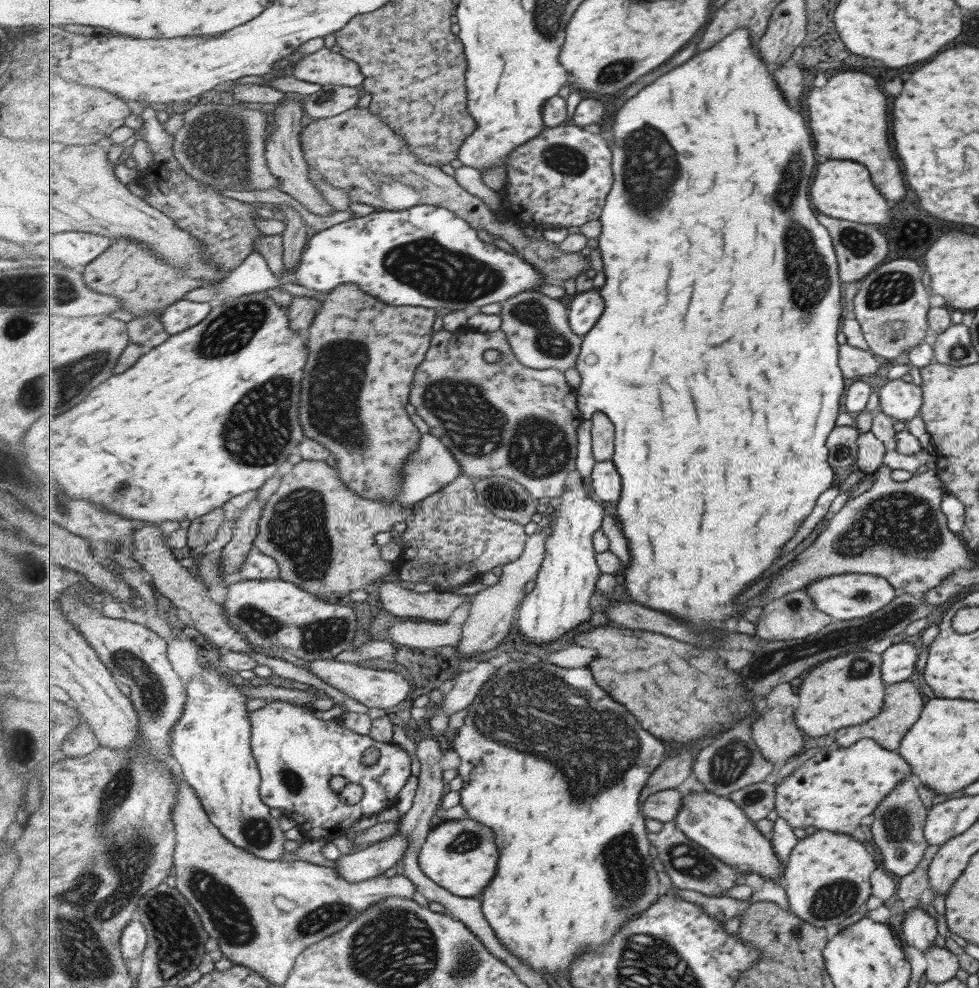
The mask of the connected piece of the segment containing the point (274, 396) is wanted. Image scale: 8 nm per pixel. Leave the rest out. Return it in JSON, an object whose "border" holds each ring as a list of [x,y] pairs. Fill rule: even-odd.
{"border":[[[268,291],[254,292],[245,296],[231,297],[216,303],[210,316],[189,330],[170,336],[163,344],[146,352],[129,370],[114,374],[87,395],[87,400],[79,406],[71,408],[67,414],[59,414],[59,418],[45,416],[33,422],[23,438],[21,446],[17,446],[23,455],[23,465],[40,480],[57,482],[59,488],[75,498],[75,500],[91,500],[101,504],[103,508],[121,514],[134,521],[145,521],[155,525],[167,520],[193,521],[221,508],[225,502],[244,492],[261,488],[287,458],[297,451],[304,436],[304,428],[300,420],[301,386],[305,368],[309,358],[307,333],[296,332],[290,325],[289,309],[279,306],[268,295]]]}

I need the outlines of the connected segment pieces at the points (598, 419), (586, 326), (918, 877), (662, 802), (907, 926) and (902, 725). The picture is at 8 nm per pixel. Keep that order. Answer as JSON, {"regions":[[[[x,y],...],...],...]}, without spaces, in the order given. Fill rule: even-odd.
{"regions":[[[[605,413],[592,416],[592,448],[597,462],[613,460],[616,452],[616,428]]],[[[591,289],[574,295],[570,302],[570,327],[575,334],[586,335],[593,325],[602,317],[605,310],[605,301],[600,290]]],[[[927,845],[917,866],[909,874],[899,877],[896,890],[899,900],[907,903],[917,900],[921,892],[928,888],[928,866],[937,849],[937,845]]],[[[667,789],[652,794],[643,804],[645,818],[654,818],[668,823],[678,816],[684,805],[684,796],[675,789]]],[[[915,907],[914,910],[905,911],[905,919],[901,922],[903,931],[903,941],[911,949],[917,949],[922,954],[927,948],[935,946],[934,938],[936,932],[936,922],[925,910]]],[[[903,680],[901,682],[896,682],[895,684],[885,685],[885,696],[883,696],[883,706],[881,706],[881,712],[871,718],[871,722],[863,722],[863,726],[859,728],[847,728],[847,730],[837,730],[835,734],[835,740],[841,748],[847,748],[851,746],[853,742],[857,742],[859,738],[870,738],[879,746],[883,746],[885,750],[895,750],[899,746],[900,740],[903,735],[909,730],[909,727],[919,718],[919,712],[921,712],[921,706],[924,702],[920,687],[915,682],[909,682]]]]}

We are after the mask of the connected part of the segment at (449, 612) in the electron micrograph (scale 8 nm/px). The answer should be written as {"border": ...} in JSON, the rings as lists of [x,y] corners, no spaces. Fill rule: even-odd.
{"border":[[[393,580],[381,581],[378,588],[383,606],[401,618],[447,621],[460,606],[470,600],[467,595],[443,593],[439,590],[411,592],[402,588],[401,583],[393,583]]]}

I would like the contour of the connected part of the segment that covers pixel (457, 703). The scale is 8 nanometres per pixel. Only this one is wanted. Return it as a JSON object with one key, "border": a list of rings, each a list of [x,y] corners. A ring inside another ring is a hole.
{"border":[[[481,661],[470,671],[458,673],[453,679],[453,687],[451,690],[443,694],[440,707],[447,716],[469,708],[477,699],[479,691],[485,686],[485,683],[494,676],[498,671],[497,666],[493,666],[491,662]]]}

